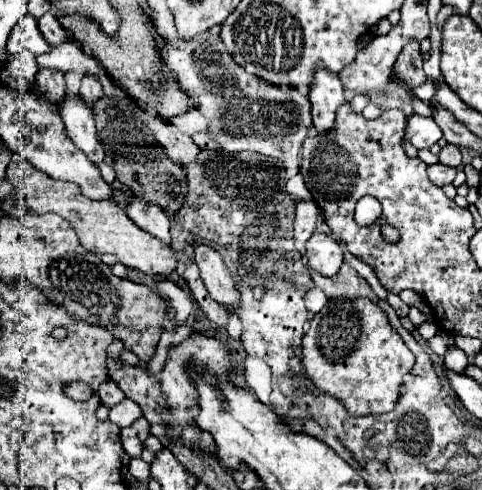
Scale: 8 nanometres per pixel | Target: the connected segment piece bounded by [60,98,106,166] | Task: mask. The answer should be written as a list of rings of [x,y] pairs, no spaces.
[[[64,98],[62,102],[62,122],[70,140],[90,158],[92,164],[104,162],[104,148],[96,138],[96,126],[92,110],[80,98]]]

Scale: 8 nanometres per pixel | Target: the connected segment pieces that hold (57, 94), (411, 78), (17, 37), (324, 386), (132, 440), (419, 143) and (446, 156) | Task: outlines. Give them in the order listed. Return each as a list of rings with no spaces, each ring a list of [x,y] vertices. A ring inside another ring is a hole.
[[[40,70],[36,74],[38,86],[44,88],[44,98],[58,104],[66,96],[66,84],[64,84],[64,74],[58,70]]]
[[[410,42],[402,48],[402,54],[398,56],[394,64],[394,76],[400,80],[410,92],[420,88],[426,82],[426,74],[422,70],[422,56],[418,42]]]
[[[26,14],[26,18],[22,18],[22,22],[18,22],[18,26],[14,28],[14,34],[10,34],[10,42],[8,42],[10,54],[18,54],[24,48],[30,50],[34,56],[50,52],[50,44],[44,40],[42,32],[38,30],[38,22],[30,14]]]
[[[340,298],[330,300],[312,318],[302,342],[302,366],[314,388],[342,402],[350,416],[372,416],[396,406],[402,376],[412,370],[414,354],[374,302]]]
[[[124,436],[122,438],[122,446],[124,446],[124,450],[126,450],[126,454],[130,458],[140,458],[142,446],[140,446],[140,440],[136,436]]]
[[[418,114],[408,118],[404,138],[412,142],[416,148],[430,148],[440,140],[440,136],[440,128],[432,118],[422,118]]]
[[[446,144],[440,152],[440,162],[446,164],[446,166],[454,166],[458,168],[462,164],[462,154],[460,154],[460,148],[454,146],[454,144]]]

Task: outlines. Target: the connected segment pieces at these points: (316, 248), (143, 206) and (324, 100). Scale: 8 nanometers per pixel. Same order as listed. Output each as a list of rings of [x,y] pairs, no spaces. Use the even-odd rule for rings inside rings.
[[[314,234],[306,242],[308,266],[322,276],[334,276],[342,266],[342,250],[338,242],[326,234]]]
[[[134,196],[130,200],[130,206],[128,206],[126,212],[128,212],[130,220],[138,228],[146,230],[148,234],[156,236],[162,244],[170,246],[170,218],[162,212],[160,206],[144,202],[144,200],[140,200],[140,198]]]
[[[318,70],[314,78],[314,86],[310,88],[312,102],[312,118],[318,134],[326,134],[334,130],[336,110],[344,104],[344,88],[336,74],[326,74],[326,70]]]

